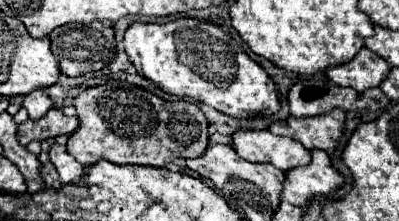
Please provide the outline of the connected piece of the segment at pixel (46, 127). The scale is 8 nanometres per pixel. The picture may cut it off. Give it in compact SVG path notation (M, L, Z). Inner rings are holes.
M54 108L40 120L26 120L18 126L18 142L26 146L30 140L48 140L60 134L72 134L80 126L78 116L66 116L60 108Z

